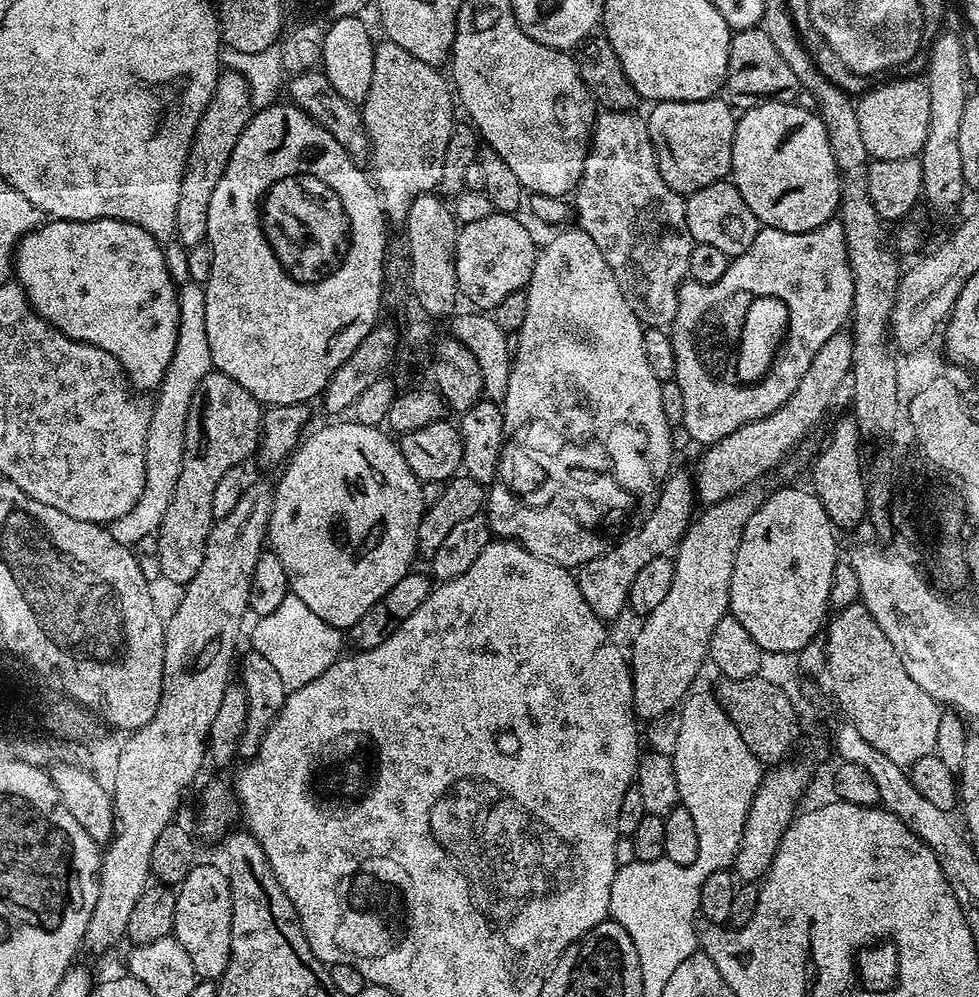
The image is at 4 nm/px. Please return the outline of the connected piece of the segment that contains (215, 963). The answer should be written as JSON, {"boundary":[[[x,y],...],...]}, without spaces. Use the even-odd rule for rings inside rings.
{"boundary":[[[197,862],[175,889],[174,926],[172,935],[186,950],[200,980],[219,981],[230,962],[232,937],[232,895],[228,873],[216,864]]]}

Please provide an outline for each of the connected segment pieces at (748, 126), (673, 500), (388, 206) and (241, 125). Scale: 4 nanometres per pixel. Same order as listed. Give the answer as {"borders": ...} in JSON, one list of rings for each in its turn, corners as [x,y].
{"borders":[[[[796,102],[759,104],[739,113],[734,130],[730,180],[765,228],[809,232],[833,219],[840,207],[839,170],[835,166],[823,118],[813,109]]],[[[673,471],[662,485],[656,506],[651,514],[630,535],[621,537],[599,557],[579,567],[576,577],[579,589],[590,608],[601,620],[612,622],[627,607],[630,586],[635,575],[654,558],[671,553],[687,532],[696,507],[695,483],[688,473]]],[[[381,39],[374,47],[374,75],[370,77],[370,90],[366,94],[366,98],[362,102],[362,115],[364,125],[366,126],[366,134],[368,135],[368,147],[370,149],[370,179],[376,186],[376,191],[380,194],[380,203],[384,205],[384,214],[389,225],[403,225],[410,214],[410,206],[419,196],[427,196],[435,193],[440,187],[440,179],[442,178],[442,162],[446,158],[446,142],[450,142],[450,134],[454,127],[454,119],[452,120],[452,100],[454,104],[454,92],[450,87],[449,81],[440,77],[442,74],[440,68],[432,68],[426,62],[421,62],[418,58],[414,58],[414,54],[410,54],[407,50],[402,50],[402,46],[398,46],[393,40]]],[[[221,71],[214,94],[198,122],[198,130],[192,139],[188,167],[184,169],[182,178],[182,194],[178,194],[175,239],[187,249],[203,244],[208,239],[208,215],[210,198],[214,198],[214,186],[218,186],[218,178],[222,178],[230,162],[230,154],[234,154],[234,146],[238,146],[238,138],[242,130],[246,130],[253,115],[254,109],[250,102],[250,88],[246,86],[246,78],[242,78],[242,74],[237,72]]]]}

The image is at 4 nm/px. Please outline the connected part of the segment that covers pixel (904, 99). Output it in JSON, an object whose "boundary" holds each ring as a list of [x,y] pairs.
{"boundary":[[[892,80],[889,84],[869,87],[863,96],[855,101],[859,133],[872,160],[897,160],[919,157],[930,130],[930,94],[928,85],[920,80]]]}

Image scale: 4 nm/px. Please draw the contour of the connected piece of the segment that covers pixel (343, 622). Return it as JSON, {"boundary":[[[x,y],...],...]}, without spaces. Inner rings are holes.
{"boundary":[[[348,418],[345,424],[328,424],[325,428],[318,429],[313,436],[305,435],[301,439],[296,451],[288,457],[283,465],[284,473],[281,474],[280,481],[275,481],[274,484],[266,537],[270,550],[276,555],[278,562],[282,562],[282,566],[286,570],[291,595],[302,598],[302,602],[306,602],[306,606],[310,606],[310,610],[314,610],[314,614],[318,614],[318,618],[322,618],[322,622],[341,630],[354,626],[354,622],[358,622],[358,618],[362,618],[362,614],[366,614],[366,610],[370,610],[370,606],[374,606],[380,601],[382,594],[386,594],[386,590],[390,590],[390,586],[395,586],[407,572],[413,571],[412,559],[417,559],[418,556],[416,531],[422,522],[426,507],[420,489],[422,482],[412,473],[410,466],[406,466],[406,458],[402,458],[399,443],[391,438],[393,439],[383,427],[362,425],[352,418]]]}

